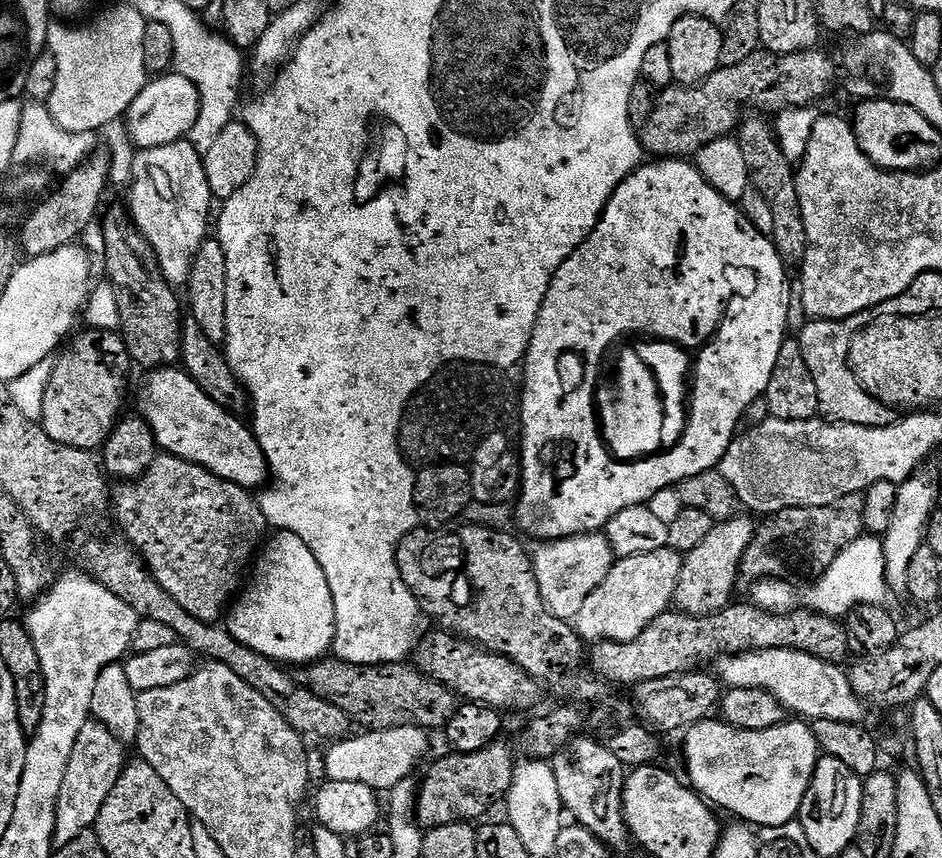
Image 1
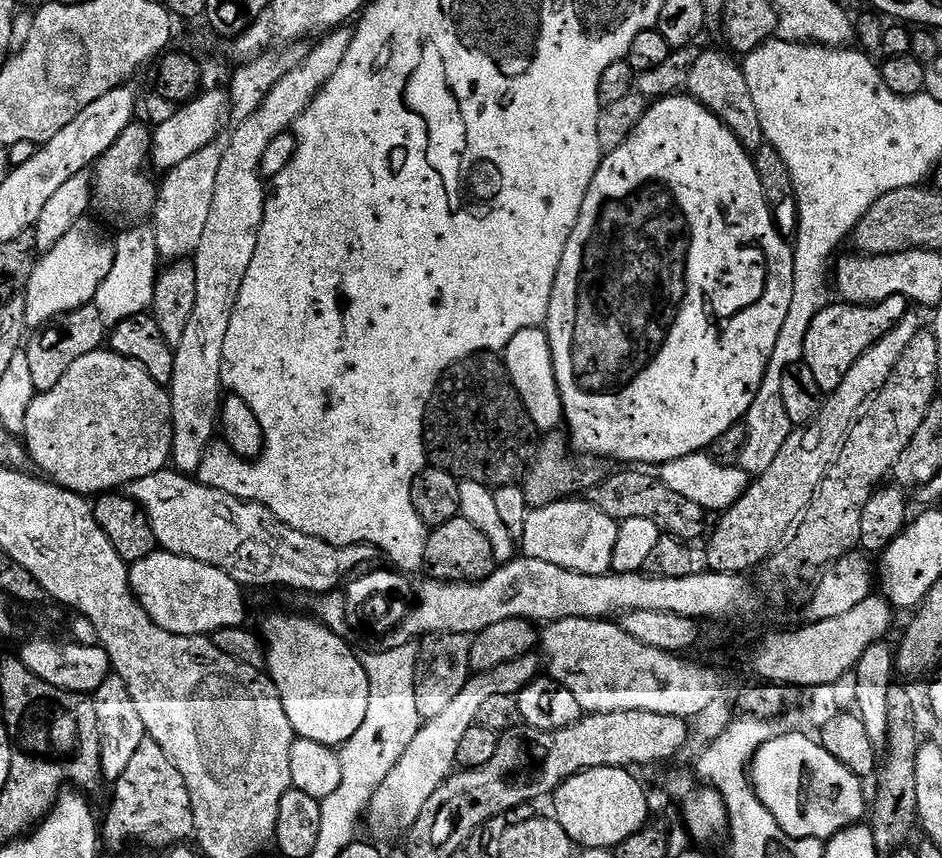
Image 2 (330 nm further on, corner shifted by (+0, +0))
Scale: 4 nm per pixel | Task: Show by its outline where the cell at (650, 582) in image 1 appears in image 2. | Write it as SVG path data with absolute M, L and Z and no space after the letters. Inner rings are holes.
M532 655L519 656L502 666L494 666L489 672L476 672L469 675L466 686L462 686L462 690L458 690L458 694L451 700L450 706L446 706L446 710L442 710L442 714L434 714L434 718L424 720L421 723L418 734L414 734L414 742L410 742L410 746L406 746L406 754L402 754L402 758L398 758L394 770L390 770L390 774L386 774L382 786L378 786L378 790L374 790L374 798L370 798L366 813L366 824L368 820L368 832L373 836L369 837L373 841L381 842L380 840L396 840L399 836L400 839L407 837L408 833L412 831L414 822L418 822L418 814L422 814L422 806L426 806L426 802L430 802L430 794L434 794L434 790L438 790L438 786L442 786L444 781L453 775L454 769L457 767L458 742L462 742L466 730L473 728L482 702L486 702L486 698L490 698L490 694L515 696L531 680L537 679L539 672L536 671L539 668L541 671L542 660L539 655Z

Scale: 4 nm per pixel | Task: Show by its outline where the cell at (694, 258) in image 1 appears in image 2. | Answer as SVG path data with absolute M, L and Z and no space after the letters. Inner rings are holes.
M675 94L657 99L645 112L644 117L637 122L632 134L626 138L618 150L607 153L600 161L600 169L594 174L590 188L586 190L586 198L582 202L582 210L578 214L578 222L574 222L574 230L570 234L570 242L566 242L566 250L562 254L562 262L558 266L558 274L554 282L554 290L550 298L550 310L546 321L546 331L552 361L554 362L554 378L562 398L564 420L567 431L570 433L571 447L585 457L605 457L609 461L621 460L624 466L659 466L666 462L674 462L678 458L686 458L695 452L708 450L716 438L726 433L731 427L739 425L745 416L763 382L767 370L768 356L774 350L774 342L778 342L778 330L782 330L782 322L786 322L786 314L790 314L790 298L794 294L794 251L793 245L788 244L780 237L776 224L772 221L773 209L762 194L762 182L758 182L758 170L754 166L749 149L740 143L740 140L727 128L719 117L715 116L706 106L688 94Z

